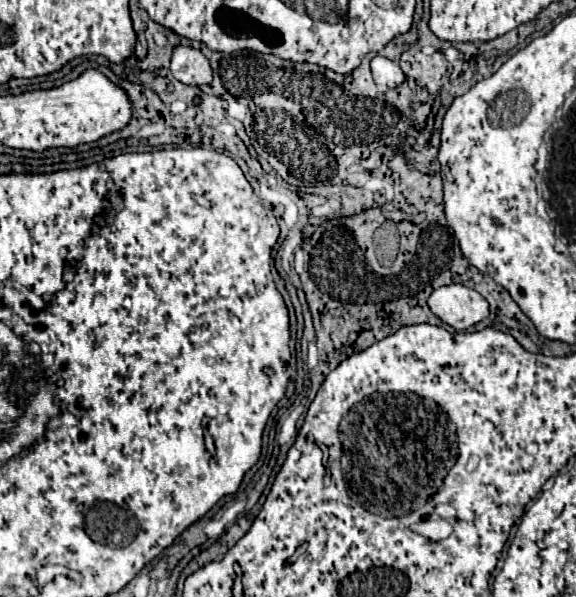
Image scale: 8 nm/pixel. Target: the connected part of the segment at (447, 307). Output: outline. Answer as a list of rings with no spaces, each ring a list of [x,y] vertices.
[[[462,284],[442,286],[428,298],[430,310],[454,330],[466,330],[488,316],[488,302]]]

